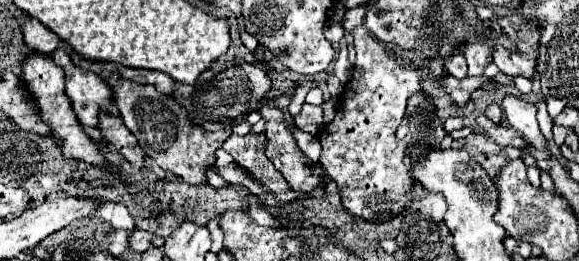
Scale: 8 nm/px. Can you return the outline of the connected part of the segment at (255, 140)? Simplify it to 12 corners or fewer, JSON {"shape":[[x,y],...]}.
{"shape":[[265,133],[231,135],[223,149],[275,197],[301,193],[265,155]]}

